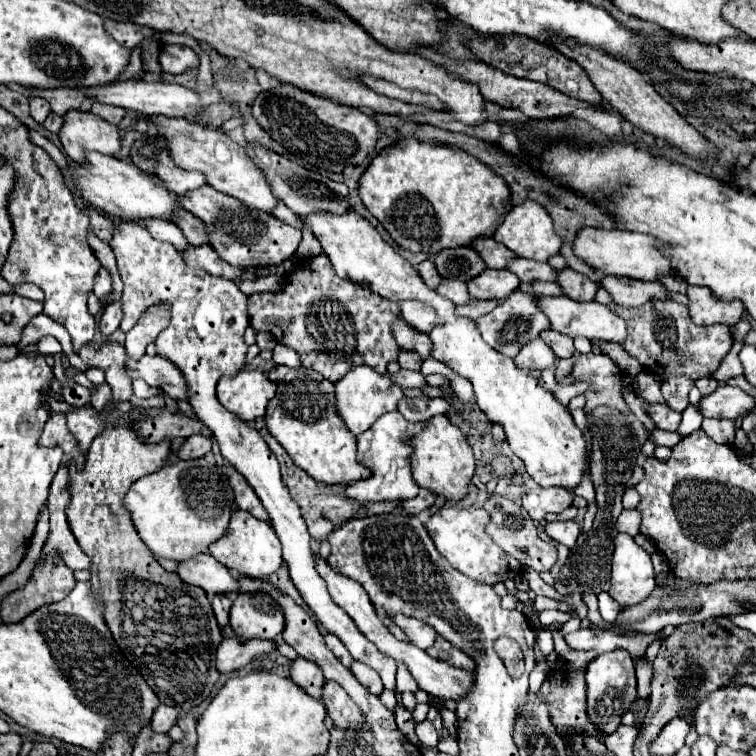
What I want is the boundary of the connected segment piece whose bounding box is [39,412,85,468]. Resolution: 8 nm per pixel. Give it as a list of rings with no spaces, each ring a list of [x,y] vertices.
[[[61,412],[49,414],[49,420],[43,428],[39,444],[43,444],[43,446],[61,446],[65,450],[63,464],[69,464],[69,460],[75,460],[77,468],[81,468],[81,464],[85,464],[85,452],[79,448],[77,438],[69,432],[67,418]]]

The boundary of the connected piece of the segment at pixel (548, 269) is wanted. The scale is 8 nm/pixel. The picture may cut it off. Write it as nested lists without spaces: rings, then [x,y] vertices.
[[[519,258],[513,260],[513,264],[509,264],[509,270],[513,274],[519,276],[521,282],[535,282],[535,280],[547,280],[547,282],[557,282],[557,270],[549,264],[541,264],[535,260],[527,260],[527,258]]]

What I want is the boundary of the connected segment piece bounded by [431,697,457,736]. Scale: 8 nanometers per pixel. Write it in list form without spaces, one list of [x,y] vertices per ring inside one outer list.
[[[431,698],[439,704],[439,714],[441,714],[441,718],[443,718],[443,726],[445,726],[445,730],[447,730],[451,736],[457,736],[457,722],[455,722],[455,714],[453,714],[451,710],[447,710],[447,708],[441,704],[441,700],[439,700],[439,698]]]

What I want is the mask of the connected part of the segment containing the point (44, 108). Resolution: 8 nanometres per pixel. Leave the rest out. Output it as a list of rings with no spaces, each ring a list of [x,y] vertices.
[[[33,98],[31,100],[31,116],[33,116],[35,122],[41,124],[47,118],[49,112],[51,112],[51,106],[49,106],[49,102],[45,98]]]

